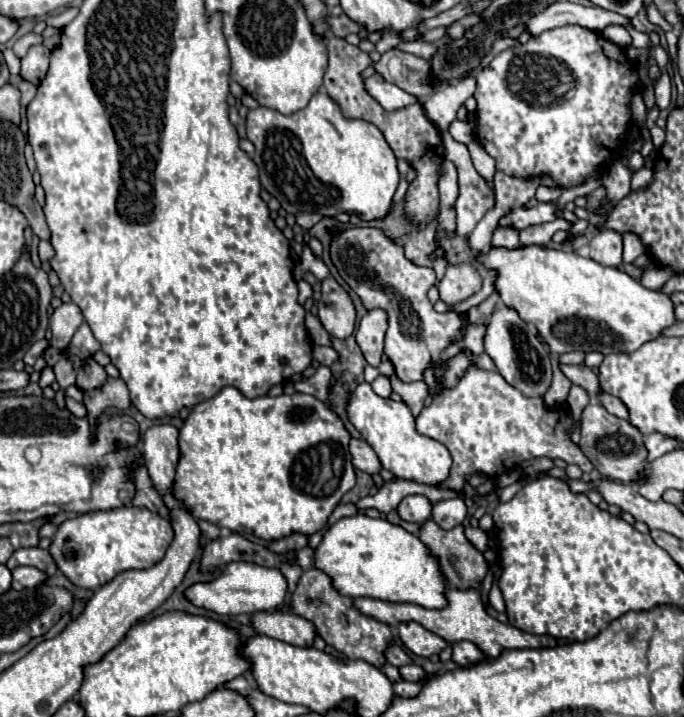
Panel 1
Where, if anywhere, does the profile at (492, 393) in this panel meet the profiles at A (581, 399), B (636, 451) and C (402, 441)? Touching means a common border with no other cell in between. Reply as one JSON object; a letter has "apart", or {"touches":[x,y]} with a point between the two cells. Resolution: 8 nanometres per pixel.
{"A":{"touches":[571,411]},"B":{"touches":[585,456]},"C":{"touches":[437,441]}}

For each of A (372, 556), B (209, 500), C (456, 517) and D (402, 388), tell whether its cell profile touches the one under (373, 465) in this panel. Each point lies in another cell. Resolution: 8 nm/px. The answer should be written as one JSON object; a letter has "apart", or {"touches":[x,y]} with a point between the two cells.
{"A":"apart","B":{"touches":[350,454]},"C":"apart","D":"apart"}

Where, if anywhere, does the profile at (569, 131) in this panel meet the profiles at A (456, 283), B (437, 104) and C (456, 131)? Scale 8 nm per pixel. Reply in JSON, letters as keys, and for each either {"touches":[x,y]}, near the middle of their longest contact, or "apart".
{"A":"apart","B":{"touches":[474,85]},"C":{"touches":[475,133]}}

